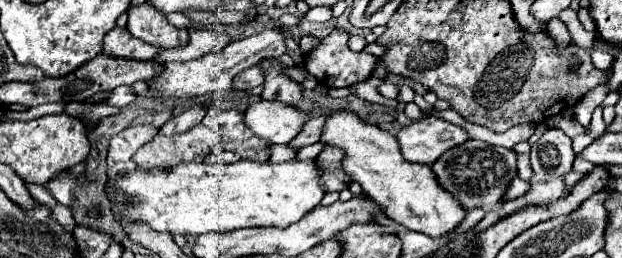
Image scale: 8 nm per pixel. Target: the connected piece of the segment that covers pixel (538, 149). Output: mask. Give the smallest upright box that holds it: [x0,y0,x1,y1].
[476,129,576,231]

